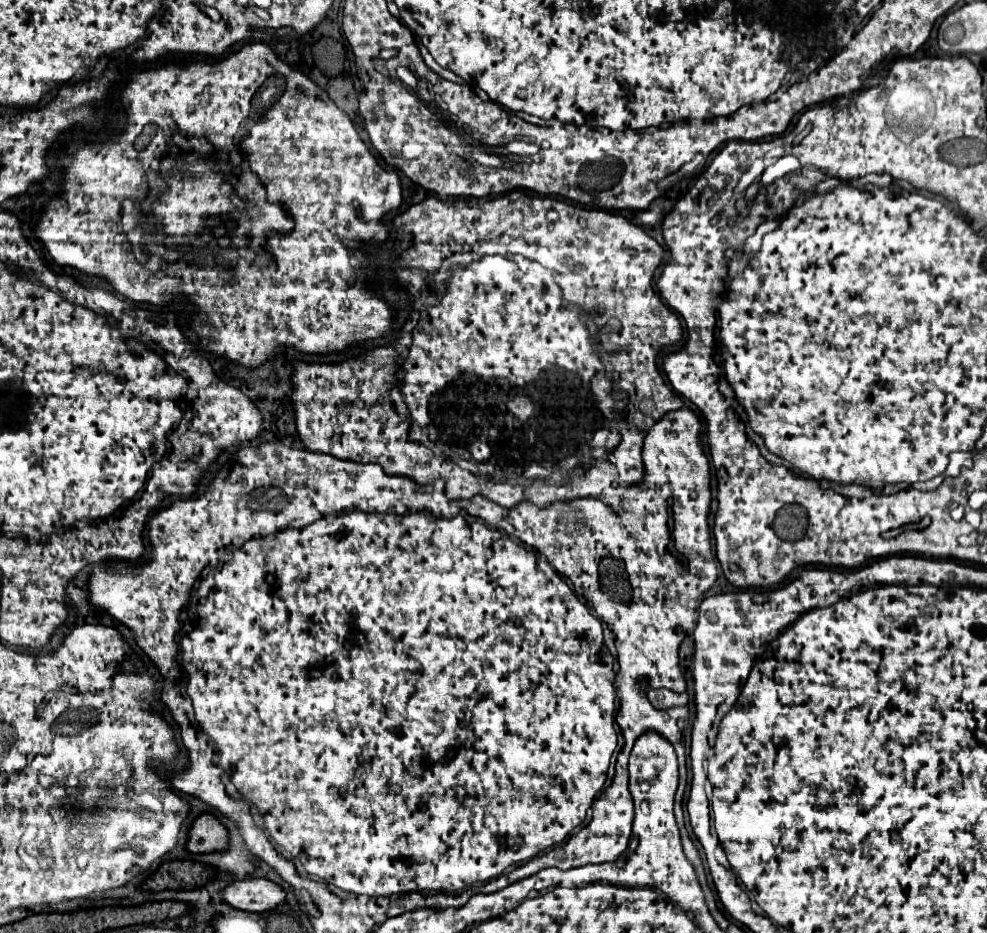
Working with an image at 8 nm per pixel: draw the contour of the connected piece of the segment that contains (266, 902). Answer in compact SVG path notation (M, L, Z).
M244 879L234 881L224 889L224 901L236 909L250 913L264 913L284 903L284 891L280 885L268 879Z

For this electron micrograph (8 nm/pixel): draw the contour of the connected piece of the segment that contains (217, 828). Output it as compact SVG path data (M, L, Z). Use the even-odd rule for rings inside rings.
M200 815L188 831L188 853L212 853L228 847L228 831L214 815Z

